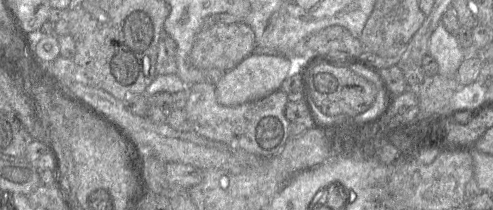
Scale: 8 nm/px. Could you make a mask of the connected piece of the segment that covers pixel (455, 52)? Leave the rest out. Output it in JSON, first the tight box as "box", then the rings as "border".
{"box":[428,21,465,78],"border":[[[442,21],[429,39],[428,53],[438,64],[438,74],[447,78],[455,78],[462,61],[465,59],[464,50],[457,37],[446,30]]]}

